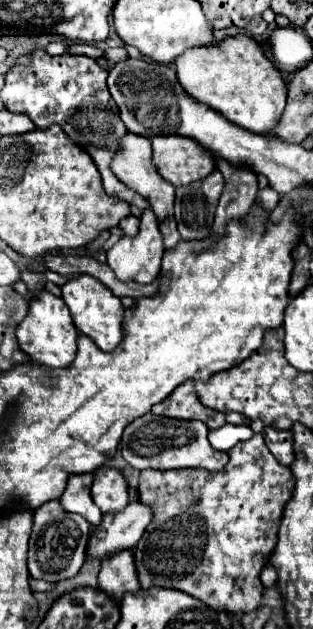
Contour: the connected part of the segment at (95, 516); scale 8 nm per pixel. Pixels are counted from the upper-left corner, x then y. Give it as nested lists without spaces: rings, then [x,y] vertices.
[[[92,474],[70,476],[68,486],[66,486],[64,494],[60,496],[60,504],[64,508],[68,508],[68,512],[76,512],[76,514],[84,516],[90,524],[96,526],[102,520],[102,512],[100,512],[100,508],[96,508],[96,504],[92,504],[90,484],[92,484]]]

